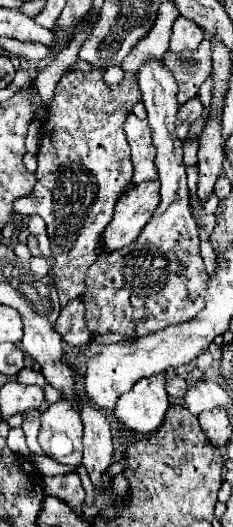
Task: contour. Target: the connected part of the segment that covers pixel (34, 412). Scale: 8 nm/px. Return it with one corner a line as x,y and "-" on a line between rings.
30,408
30,410
24,414
22,430
24,430
24,434
26,434
26,444
28,444
30,452
34,452
34,454
42,454
42,448
38,448
38,442
36,442
38,428
40,428
40,408

